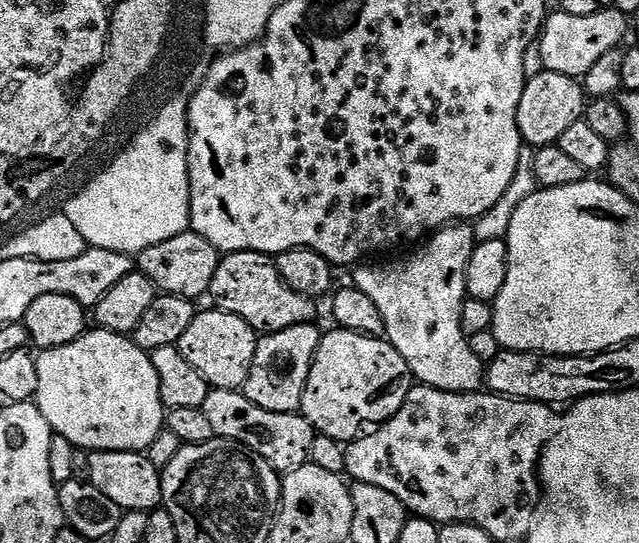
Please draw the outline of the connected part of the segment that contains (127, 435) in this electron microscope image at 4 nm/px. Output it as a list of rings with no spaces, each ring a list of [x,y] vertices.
[[[87,330],[83,332],[80,338],[76,338],[76,342],[68,342],[68,346],[56,346],[39,351],[36,359],[38,362],[38,395],[36,397],[38,409],[42,411],[44,418],[48,418],[48,422],[53,426],[55,433],[68,438],[68,442],[72,442],[75,449],[85,449],[90,452],[124,450],[125,452],[145,453],[152,446],[152,442],[156,442],[156,434],[164,431],[167,409],[162,406],[160,378],[156,378],[156,366],[152,366],[150,353],[140,346],[136,346],[129,335],[105,330]]]

